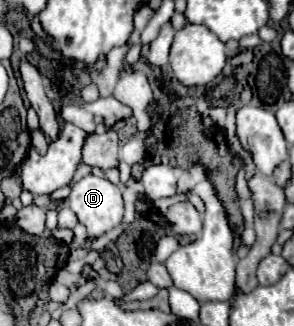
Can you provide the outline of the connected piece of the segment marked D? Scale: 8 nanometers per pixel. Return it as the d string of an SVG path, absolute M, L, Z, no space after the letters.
M86 175L70 191L70 209L86 227L90 237L100 237L118 227L124 217L120 187L104 177Z

